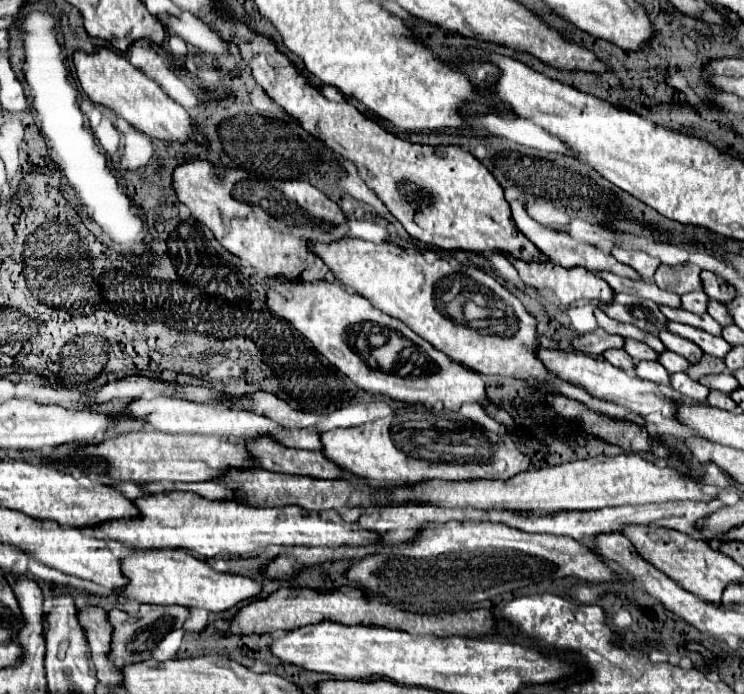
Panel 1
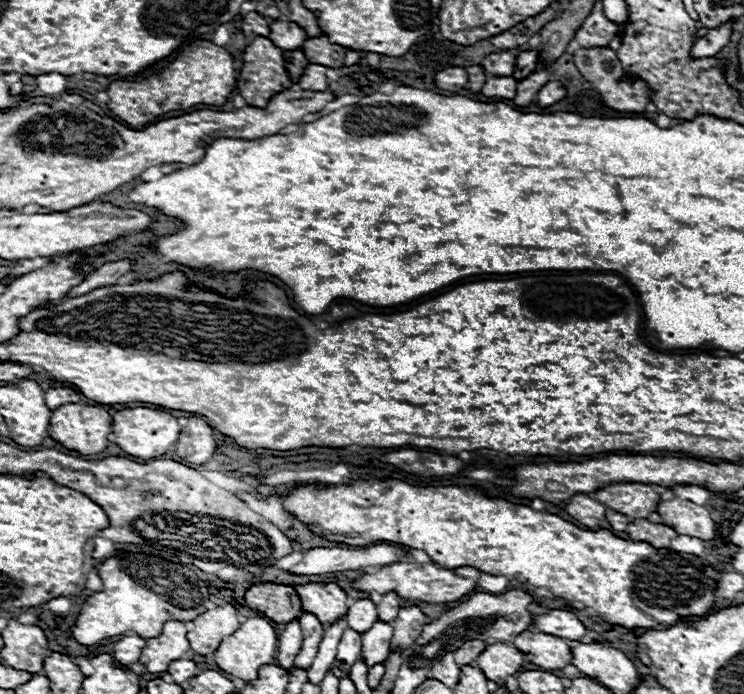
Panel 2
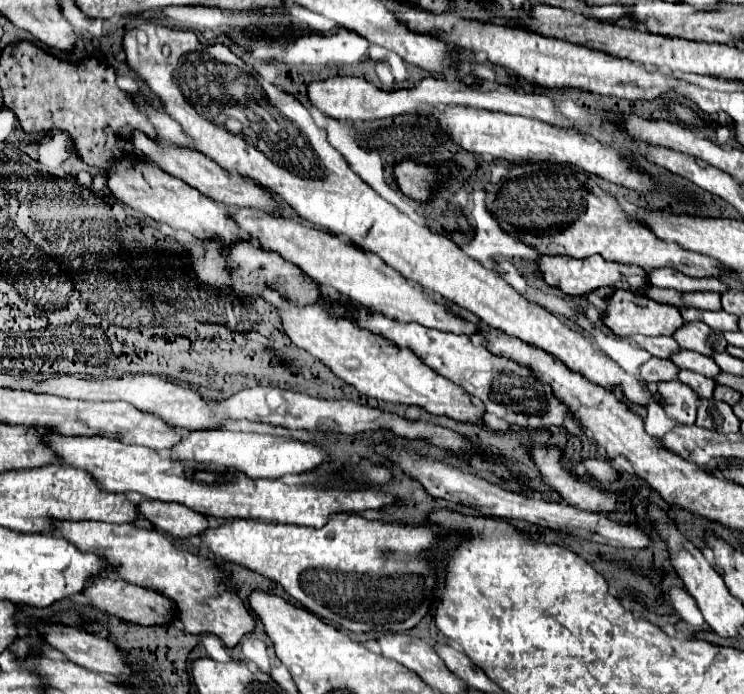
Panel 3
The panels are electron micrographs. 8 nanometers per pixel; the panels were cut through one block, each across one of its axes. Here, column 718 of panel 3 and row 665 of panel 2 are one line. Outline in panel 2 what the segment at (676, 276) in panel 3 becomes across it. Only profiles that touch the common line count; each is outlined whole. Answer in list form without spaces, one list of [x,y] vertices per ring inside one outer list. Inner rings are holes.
[[[292,620],[290,624],[284,626],[282,634],[278,636],[278,666],[282,666],[284,670],[290,670],[294,666],[294,658],[298,656],[300,648],[302,648],[302,630],[300,630],[300,622]]]

